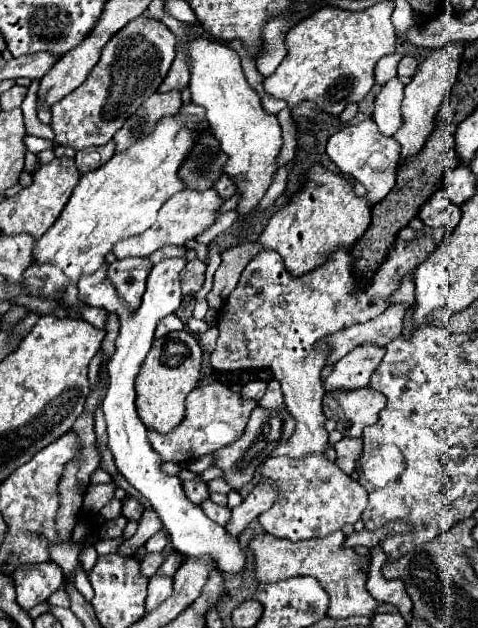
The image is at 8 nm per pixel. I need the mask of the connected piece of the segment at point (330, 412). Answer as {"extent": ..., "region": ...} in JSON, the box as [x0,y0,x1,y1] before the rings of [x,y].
{"extent":[323,387,387,437],"region":[[[371,387],[353,391],[335,389],[323,397],[323,413],[327,419],[337,421],[337,429],[345,437],[361,437],[363,429],[377,421],[387,397]]]}

